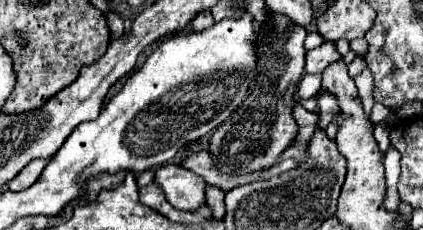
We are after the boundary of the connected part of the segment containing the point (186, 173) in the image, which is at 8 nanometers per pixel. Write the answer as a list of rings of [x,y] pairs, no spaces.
[[[165,164],[157,168],[155,182],[163,188],[173,208],[191,212],[205,204],[205,180],[179,164]]]

